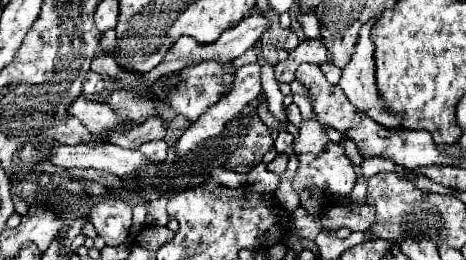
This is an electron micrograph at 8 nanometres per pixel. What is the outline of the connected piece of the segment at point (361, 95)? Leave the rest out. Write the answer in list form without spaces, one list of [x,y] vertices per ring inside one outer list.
[[[376,19],[368,21],[360,29],[360,39],[356,43],[354,55],[350,63],[342,69],[342,79],[340,87],[344,89],[346,97],[350,103],[364,113],[368,113],[376,123],[382,123],[384,127],[402,127],[400,119],[394,115],[388,115],[384,107],[380,107],[380,95],[376,95],[376,79],[374,79],[374,63],[372,63],[372,39],[370,39],[370,29]]]

